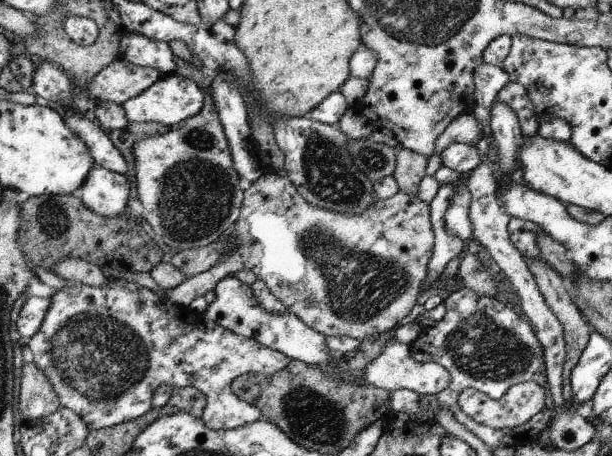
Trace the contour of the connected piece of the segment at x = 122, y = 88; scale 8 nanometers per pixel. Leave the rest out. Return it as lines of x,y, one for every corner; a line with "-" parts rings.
119,57
91,79
87,93
92,104
111,101
122,105
149,89
161,77
157,69
136,66

